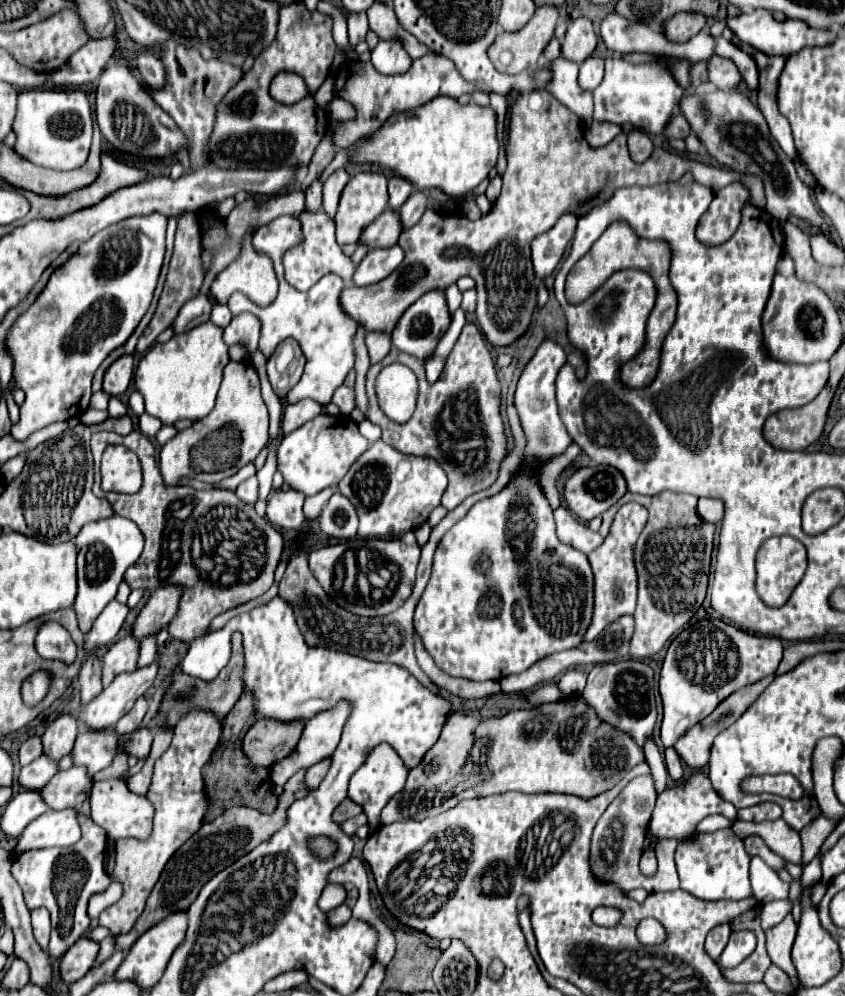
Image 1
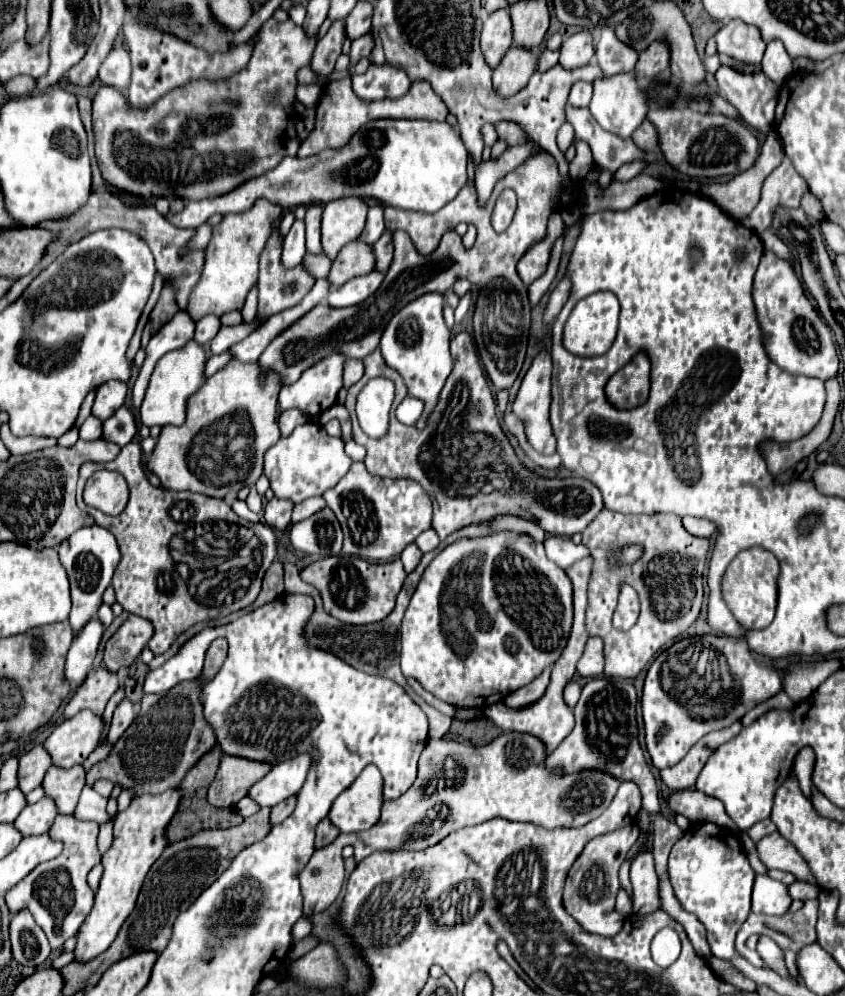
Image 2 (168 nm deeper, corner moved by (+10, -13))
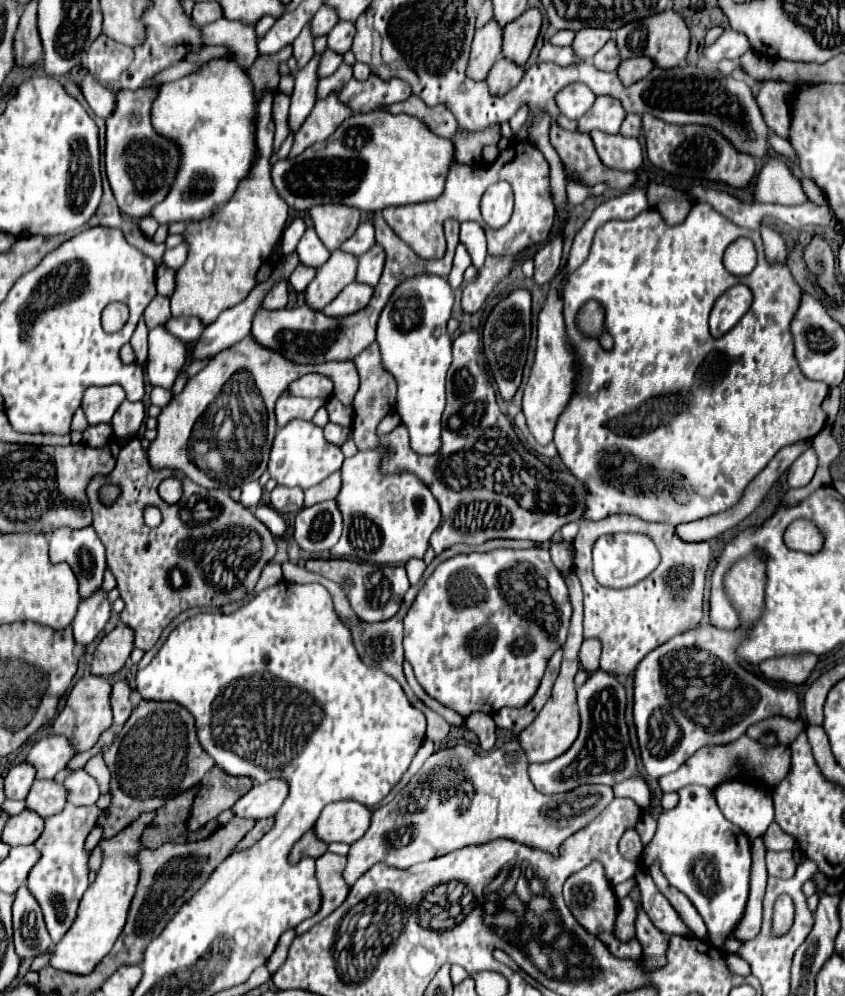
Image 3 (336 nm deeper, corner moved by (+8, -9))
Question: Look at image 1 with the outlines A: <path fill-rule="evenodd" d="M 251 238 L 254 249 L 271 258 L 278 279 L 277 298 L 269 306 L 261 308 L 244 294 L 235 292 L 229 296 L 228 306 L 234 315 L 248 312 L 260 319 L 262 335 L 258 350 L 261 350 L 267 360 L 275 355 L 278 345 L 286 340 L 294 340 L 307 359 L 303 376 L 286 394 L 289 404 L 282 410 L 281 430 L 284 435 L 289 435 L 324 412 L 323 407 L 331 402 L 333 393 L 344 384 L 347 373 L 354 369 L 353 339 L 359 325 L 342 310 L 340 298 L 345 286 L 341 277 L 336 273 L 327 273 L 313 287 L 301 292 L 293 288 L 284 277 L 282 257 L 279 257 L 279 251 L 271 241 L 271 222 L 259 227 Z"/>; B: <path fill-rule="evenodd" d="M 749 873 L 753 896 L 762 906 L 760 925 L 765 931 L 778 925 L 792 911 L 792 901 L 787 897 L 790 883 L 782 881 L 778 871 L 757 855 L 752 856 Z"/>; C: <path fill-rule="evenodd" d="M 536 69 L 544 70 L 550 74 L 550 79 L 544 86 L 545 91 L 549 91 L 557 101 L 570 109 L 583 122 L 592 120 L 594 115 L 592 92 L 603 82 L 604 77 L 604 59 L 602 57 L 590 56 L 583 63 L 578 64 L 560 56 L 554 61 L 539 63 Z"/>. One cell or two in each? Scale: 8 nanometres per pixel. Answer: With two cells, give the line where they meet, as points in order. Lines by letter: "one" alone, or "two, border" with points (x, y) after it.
A: two, border (289, 404), (308, 397), (323, 406)
B: two, border (788, 898), (771, 900), (761, 905)
C: two, border (580, 64), (577, 70), (577, 83), (585, 90), (591, 92)

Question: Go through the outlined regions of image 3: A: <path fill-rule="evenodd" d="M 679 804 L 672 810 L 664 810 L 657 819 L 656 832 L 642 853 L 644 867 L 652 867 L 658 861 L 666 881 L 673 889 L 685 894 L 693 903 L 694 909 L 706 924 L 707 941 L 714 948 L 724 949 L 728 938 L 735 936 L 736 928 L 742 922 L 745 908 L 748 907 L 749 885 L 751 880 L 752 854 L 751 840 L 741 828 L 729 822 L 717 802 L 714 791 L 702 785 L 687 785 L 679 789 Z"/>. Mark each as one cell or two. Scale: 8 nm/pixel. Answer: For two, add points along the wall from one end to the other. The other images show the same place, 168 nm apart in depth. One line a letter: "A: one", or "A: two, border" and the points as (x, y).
A: one

